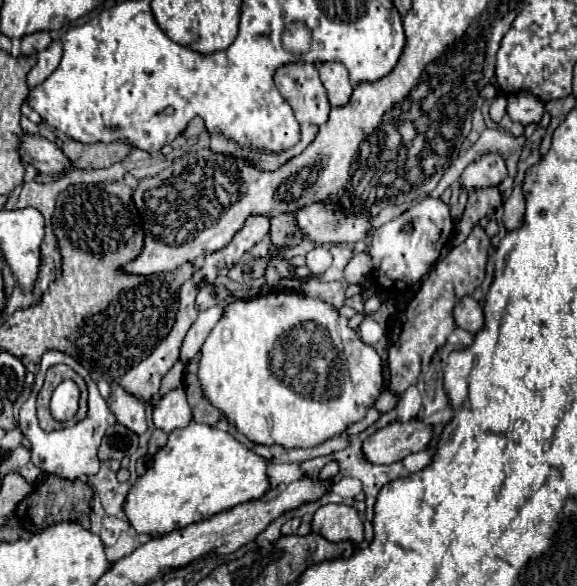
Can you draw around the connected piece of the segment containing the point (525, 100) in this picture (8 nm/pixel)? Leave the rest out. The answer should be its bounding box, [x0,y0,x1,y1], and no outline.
[506,92,544,124]

